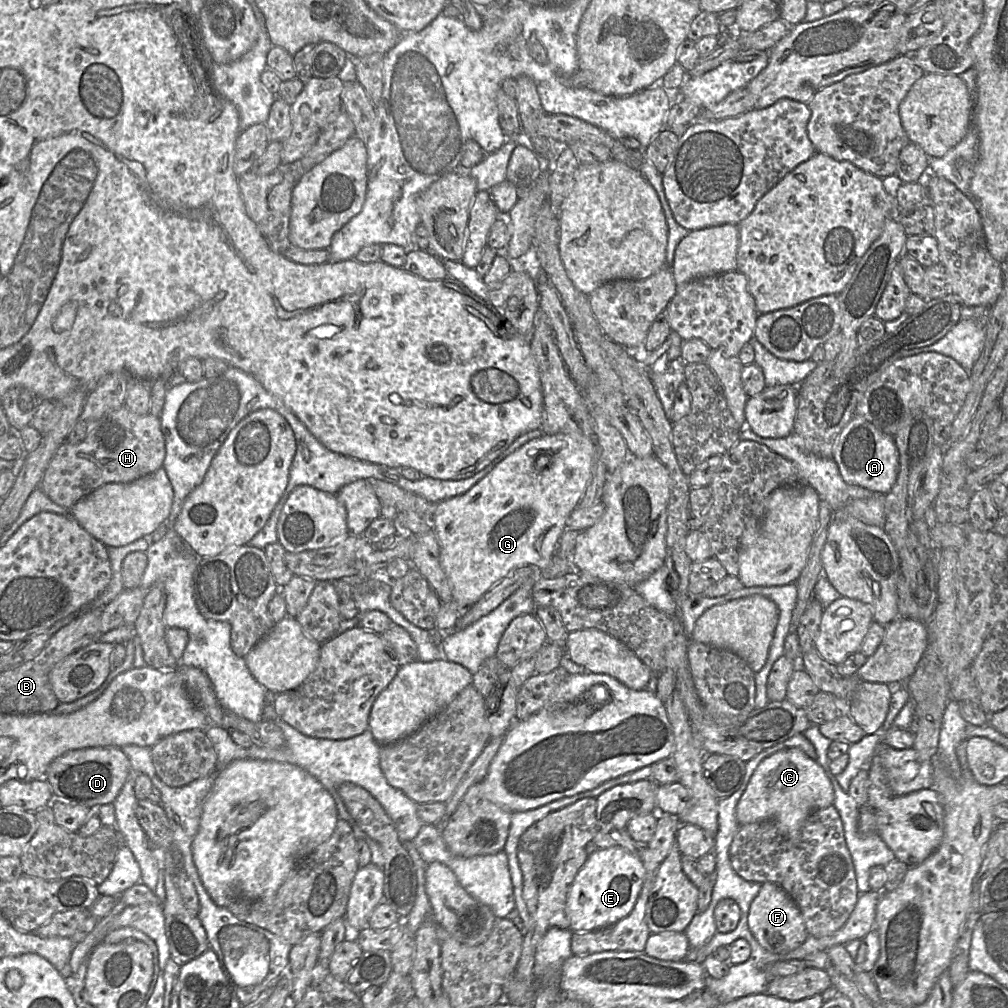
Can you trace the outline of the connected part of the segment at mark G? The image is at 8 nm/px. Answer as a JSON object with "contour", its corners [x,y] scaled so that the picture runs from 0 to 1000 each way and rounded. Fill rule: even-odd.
{"contour":[[[574,430],[539,431],[530,435],[492,460],[488,466],[462,489],[431,500],[427,516],[437,541],[437,558],[447,585],[447,595],[438,598],[433,623],[441,628],[448,626],[454,613],[505,566],[528,562],[540,568],[553,548],[556,532],[563,524],[565,509],[573,499],[585,477],[590,457],[589,439]],[[535,450],[546,452],[539,465],[532,464]]]}

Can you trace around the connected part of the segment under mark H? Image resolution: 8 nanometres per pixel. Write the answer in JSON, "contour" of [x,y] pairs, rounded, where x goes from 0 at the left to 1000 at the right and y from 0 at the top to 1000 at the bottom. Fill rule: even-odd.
{"contour":[[[124,402],[86,420],[84,435],[77,440],[63,438],[56,446],[46,464],[39,484],[57,501],[69,506],[79,495],[107,479],[128,479],[161,463],[164,453],[164,438],[158,414],[148,410],[136,412]]]}

